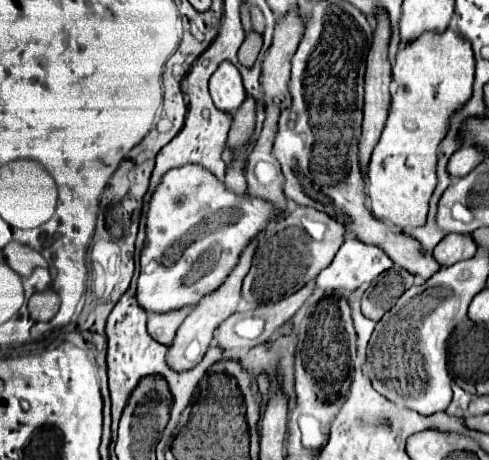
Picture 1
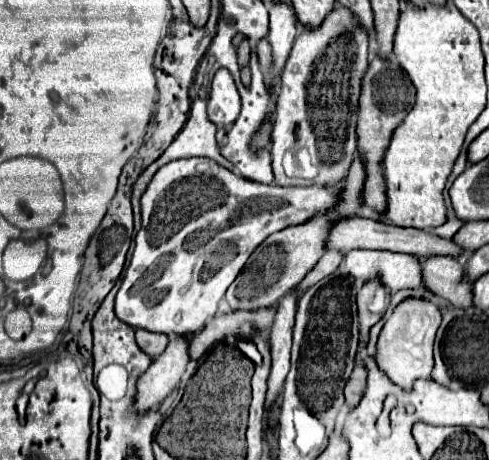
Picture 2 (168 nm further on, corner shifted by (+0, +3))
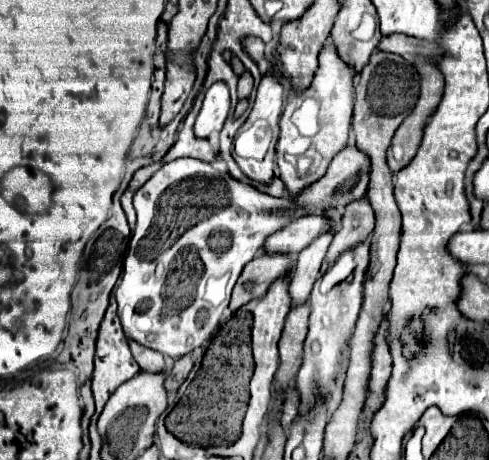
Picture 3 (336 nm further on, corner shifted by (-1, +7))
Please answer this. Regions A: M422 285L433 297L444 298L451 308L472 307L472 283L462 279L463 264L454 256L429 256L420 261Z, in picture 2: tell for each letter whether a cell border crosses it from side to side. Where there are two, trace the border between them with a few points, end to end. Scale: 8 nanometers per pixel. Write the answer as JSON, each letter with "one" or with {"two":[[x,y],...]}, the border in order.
{"A":"one"}

